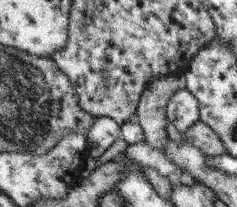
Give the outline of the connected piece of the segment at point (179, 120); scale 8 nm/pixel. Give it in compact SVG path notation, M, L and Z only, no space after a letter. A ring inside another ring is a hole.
M185 88L177 90L168 99L165 118L182 134L194 122L198 121L198 99L195 99Z

